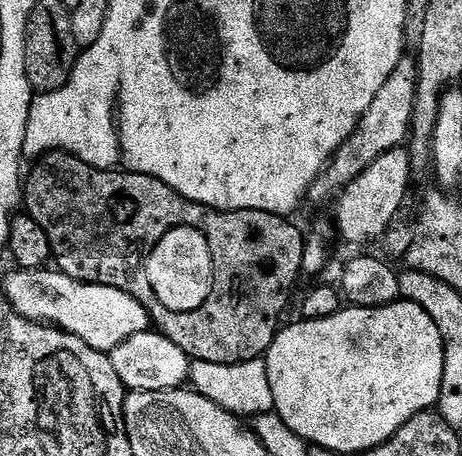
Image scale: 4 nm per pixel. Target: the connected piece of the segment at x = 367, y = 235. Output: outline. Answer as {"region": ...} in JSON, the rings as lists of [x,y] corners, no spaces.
{"region":[[[405,146],[394,151],[384,153],[378,157],[348,185],[345,191],[338,196],[338,219],[336,231],[346,243],[370,243],[373,239],[381,240],[394,220],[399,218],[398,210],[406,203],[406,194],[410,191],[410,153]]]}

